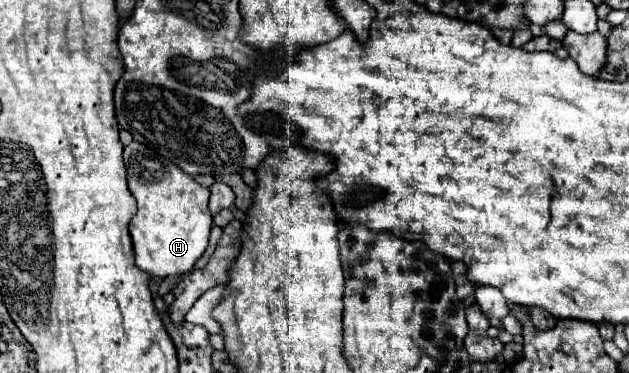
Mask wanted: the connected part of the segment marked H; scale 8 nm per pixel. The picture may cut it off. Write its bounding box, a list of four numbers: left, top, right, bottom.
[124,142,212,278]

